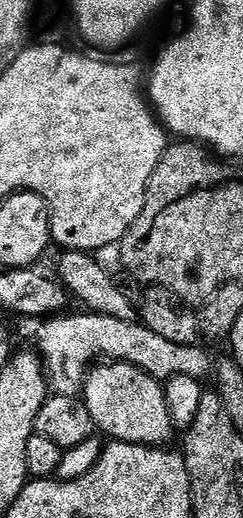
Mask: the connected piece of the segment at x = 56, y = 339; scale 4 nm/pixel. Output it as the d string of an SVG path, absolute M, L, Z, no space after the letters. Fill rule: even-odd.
M86 311L85 316L69 316L62 314L44 320L29 320L21 328L21 332L29 340L34 340L36 351L39 353L44 365L45 375L49 382L50 393L59 396L80 397L85 387L85 377L98 362L116 362L118 364L134 364L139 370L151 374L156 380L166 382L173 376L184 377L204 381L214 371L214 361L209 361L207 353L197 344L180 344L179 342L167 342L167 338L155 334L147 325L133 321L123 321L118 318L99 316L94 312Z

